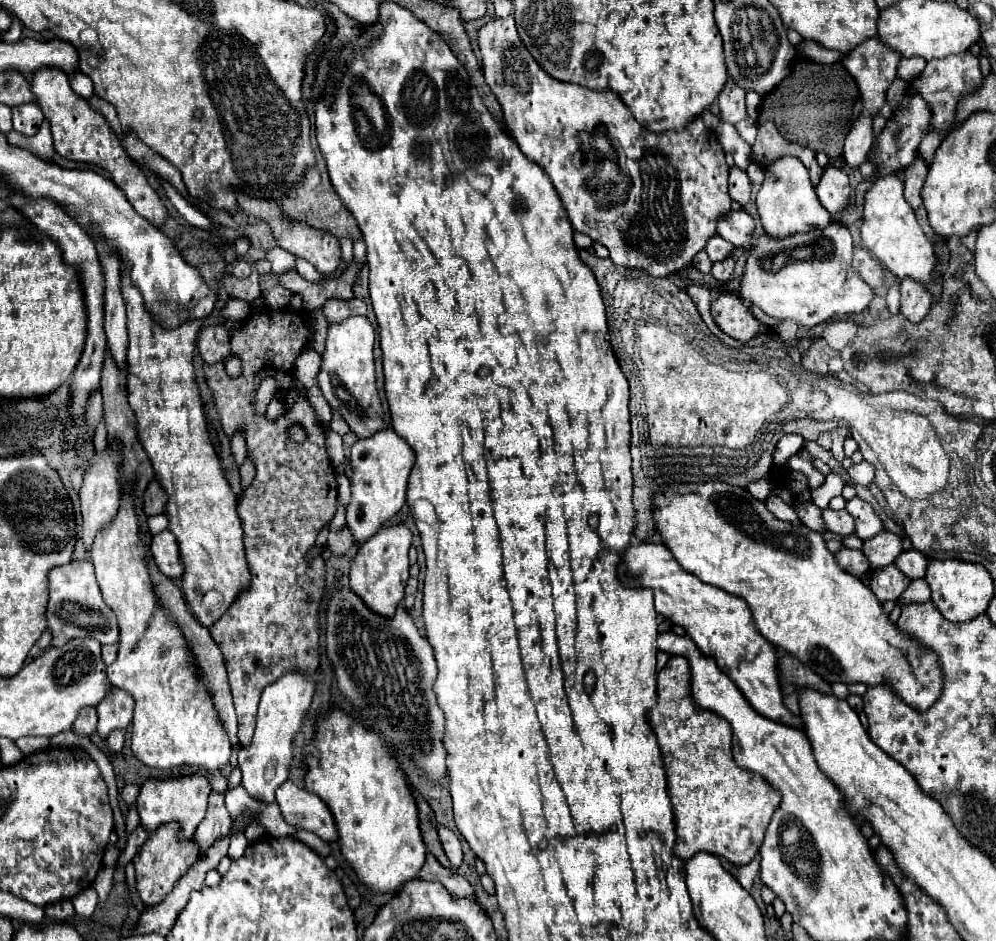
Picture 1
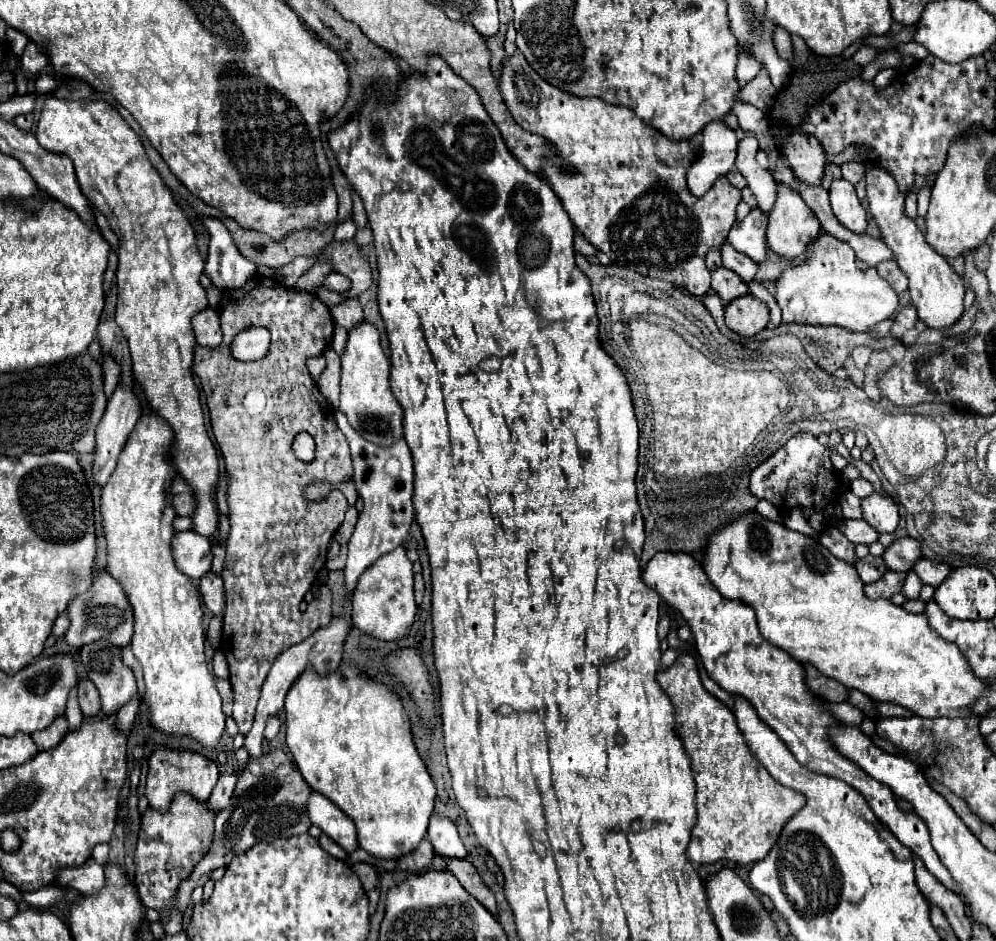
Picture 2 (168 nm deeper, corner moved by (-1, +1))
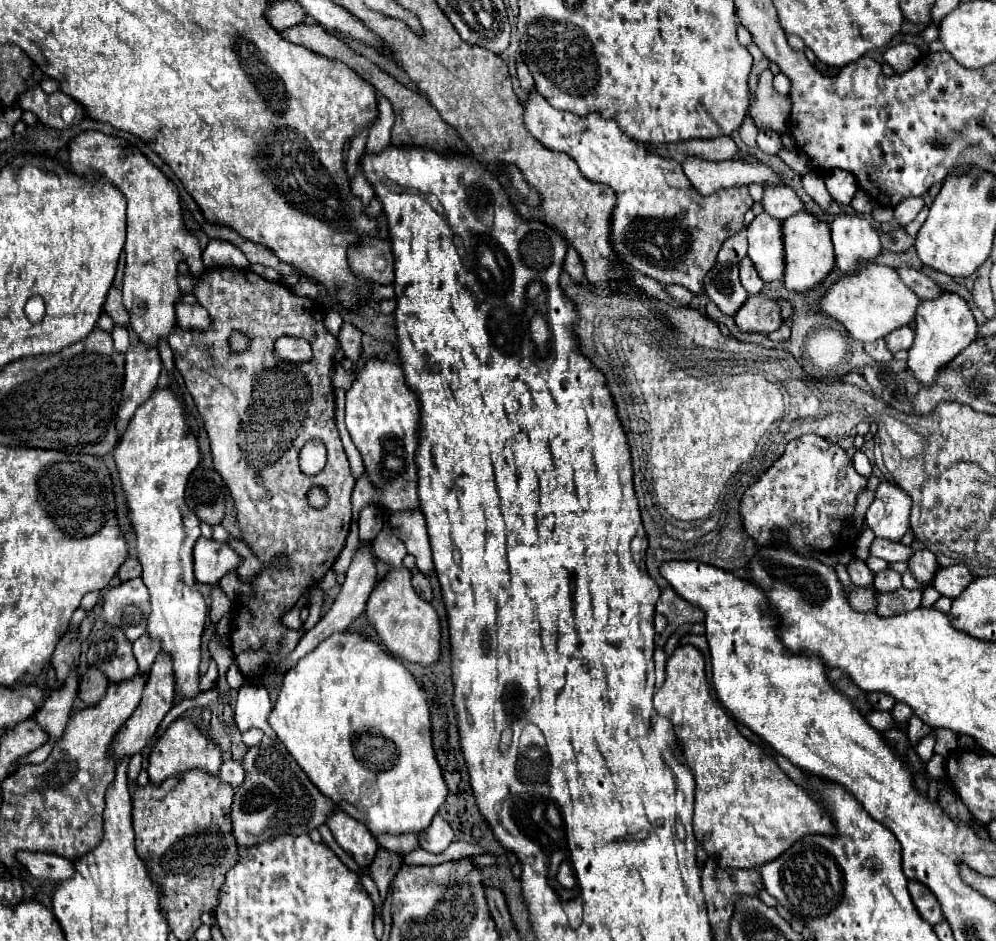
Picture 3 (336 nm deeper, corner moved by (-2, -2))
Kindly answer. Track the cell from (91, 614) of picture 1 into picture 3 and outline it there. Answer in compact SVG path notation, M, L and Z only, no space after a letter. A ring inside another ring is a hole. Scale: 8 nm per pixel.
M140 578L126 580L110 588L100 604L102 622L118 626L124 636L134 642L146 630L148 618L148 590Z

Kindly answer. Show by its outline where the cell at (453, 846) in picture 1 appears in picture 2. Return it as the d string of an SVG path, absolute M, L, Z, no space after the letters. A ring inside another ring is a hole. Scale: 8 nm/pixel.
M431 815L431 823L427 829L427 839L433 845L435 855L451 857L451 859L465 859L467 851L459 839L457 827L441 815Z

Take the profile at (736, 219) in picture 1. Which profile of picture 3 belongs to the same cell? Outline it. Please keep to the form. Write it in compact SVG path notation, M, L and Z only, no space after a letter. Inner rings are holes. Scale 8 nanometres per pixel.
M760 214L746 226L748 256L764 282L782 280L784 248L780 242L780 222L768 214Z

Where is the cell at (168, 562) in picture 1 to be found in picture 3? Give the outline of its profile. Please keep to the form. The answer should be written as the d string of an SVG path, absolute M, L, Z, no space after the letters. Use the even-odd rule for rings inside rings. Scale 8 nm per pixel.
M198 538L194 544L194 576L200 584L218 584L220 578L228 572L238 568L240 564L240 556L226 544L226 542L214 542L214 540L206 540L206 538Z

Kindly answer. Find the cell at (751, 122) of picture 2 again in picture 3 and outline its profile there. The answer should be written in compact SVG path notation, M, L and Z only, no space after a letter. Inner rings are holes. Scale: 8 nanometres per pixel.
M764 128L758 134L758 148L766 154L778 154L782 150L782 142L780 142L780 134L774 132L772 128Z

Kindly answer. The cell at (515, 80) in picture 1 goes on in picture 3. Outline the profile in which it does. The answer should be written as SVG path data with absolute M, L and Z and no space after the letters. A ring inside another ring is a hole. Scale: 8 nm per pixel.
M536 88L528 90L526 94L528 98L526 102L522 102L522 106L524 126L528 128L528 132L534 138L538 138L546 148L568 152L588 180L612 186L612 190L616 192L616 206L610 218L610 244L614 246L614 252L618 254L620 262L644 276L658 280L660 284L680 284L688 288L694 296L704 294L704 278L716 264L720 244L744 228L744 214L754 204L754 200L748 194L748 188L728 188L710 196L696 194L696 190L684 176L682 166L676 160L648 150L644 142L638 142L626 132L622 132L616 120L606 118L600 112L578 116L572 112L556 110L540 96Z

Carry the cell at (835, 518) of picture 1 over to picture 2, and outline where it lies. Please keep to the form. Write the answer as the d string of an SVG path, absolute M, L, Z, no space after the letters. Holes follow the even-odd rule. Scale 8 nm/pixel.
M845 519L839 525L839 531L851 541L851 543L861 543L861 545L871 545L879 539L879 533L867 523L867 521L853 521L853 519Z

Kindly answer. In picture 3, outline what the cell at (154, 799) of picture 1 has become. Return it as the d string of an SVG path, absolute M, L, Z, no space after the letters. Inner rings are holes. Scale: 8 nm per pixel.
M178 718L174 720L168 730L164 732L164 736L156 742L152 754L150 754L150 766L148 766L148 778L154 786L160 786L166 778L172 778L172 776L180 776L188 770L204 770L212 776L218 774L222 766L222 758L220 758L220 750L218 746L208 740L206 736L202 736L198 732L198 728L186 720L186 718Z

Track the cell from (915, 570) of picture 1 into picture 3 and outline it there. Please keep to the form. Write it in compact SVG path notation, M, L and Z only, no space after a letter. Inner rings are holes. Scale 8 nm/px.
M946 566L940 568L934 578L932 578L932 586L948 598L956 598L956 594L960 594L960 590L964 590L964 586L968 586L968 582L974 576L970 574L970 570L966 566Z

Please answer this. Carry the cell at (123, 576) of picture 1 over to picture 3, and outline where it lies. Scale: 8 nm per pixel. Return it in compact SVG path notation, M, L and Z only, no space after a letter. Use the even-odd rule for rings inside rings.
M168 388L154 390L136 410L122 440L114 448L114 460L126 500L126 518L136 538L142 582L150 592L146 632L172 658L176 698L194 700L202 694L200 642L208 608L192 572L192 546L200 536L200 520L188 510L184 490L190 472L200 462L200 454L196 438L184 420L182 404Z

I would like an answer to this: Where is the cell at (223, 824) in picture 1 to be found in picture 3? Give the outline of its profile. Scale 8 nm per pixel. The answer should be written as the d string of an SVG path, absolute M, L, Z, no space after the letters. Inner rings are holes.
M236 760L224 762L220 768L220 780L230 784L232 788L238 788L244 782L244 770L242 770L240 762L236 762Z

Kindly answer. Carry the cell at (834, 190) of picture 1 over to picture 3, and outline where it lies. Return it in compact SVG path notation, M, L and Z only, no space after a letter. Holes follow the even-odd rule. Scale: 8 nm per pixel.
M840 212L838 216L834 216L830 228L836 266L842 272L854 270L860 262L866 262L880 252L878 232L860 214Z

